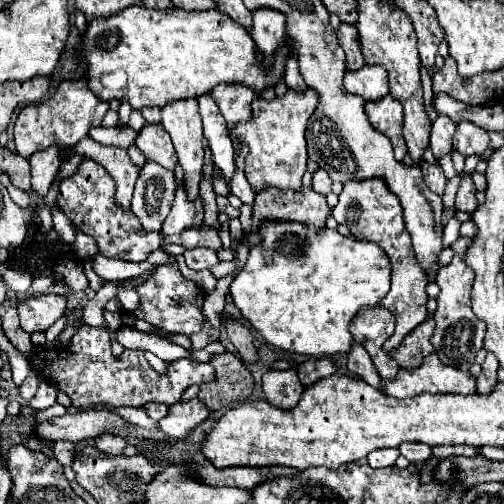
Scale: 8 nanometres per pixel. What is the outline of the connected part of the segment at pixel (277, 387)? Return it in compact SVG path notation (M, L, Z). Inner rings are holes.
M268 369L262 377L262 385L268 403L272 403L278 409L294 409L304 391L304 385L298 381L294 369L286 371Z

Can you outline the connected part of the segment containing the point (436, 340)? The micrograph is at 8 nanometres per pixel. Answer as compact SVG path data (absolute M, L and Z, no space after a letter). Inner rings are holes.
M456 255L450 265L442 267L438 271L438 287L440 287L440 295L438 295L438 309L434 313L436 319L436 329L432 335L432 345L436 347L438 357L442 359L442 363L458 367L462 371L468 371L474 363L476 353L482 349L482 339L486 333L486 323L482 323L474 311L472 311L472 279L474 279L474 271L470 271L470 267L464 261L464 255Z

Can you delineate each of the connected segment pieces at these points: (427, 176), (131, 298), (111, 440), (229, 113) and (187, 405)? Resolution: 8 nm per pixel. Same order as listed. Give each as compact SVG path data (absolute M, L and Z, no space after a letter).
M422 161L420 169L422 169L422 173L424 173L424 181L426 181L426 185L428 185L434 193L442 195L444 189L446 189L448 179L444 177L444 171L440 169L440 165L430 165L430 163Z
M122 289L122 291L118 293L118 301L122 303L122 307L124 307L126 311L136 311L136 309L138 309L138 303L140 303L140 297L138 297L136 291L126 291L126 289Z
M106 433L106 435L98 437L94 445L96 445L102 453L106 453L106 455L122 455L122 451L124 451L124 447L126 447L128 443L126 443L126 439L120 437L120 435Z
M218 85L212 91L212 99L220 107L228 127L234 127L236 123L246 123L252 115L250 103L254 99L254 91L242 85Z
M192 399L192 401L180 401L180 403L174 403L166 417L158 421L160 429L172 437L172 439L184 439L186 435L192 433L194 427L198 427L206 417L210 415L210 411L198 401L198 399Z

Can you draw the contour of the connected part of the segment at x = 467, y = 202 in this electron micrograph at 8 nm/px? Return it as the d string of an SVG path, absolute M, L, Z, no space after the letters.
M464 173L458 195L456 195L456 209L466 211L466 213L474 213L476 207L478 207L478 199L476 199L474 181L470 179L470 173Z

